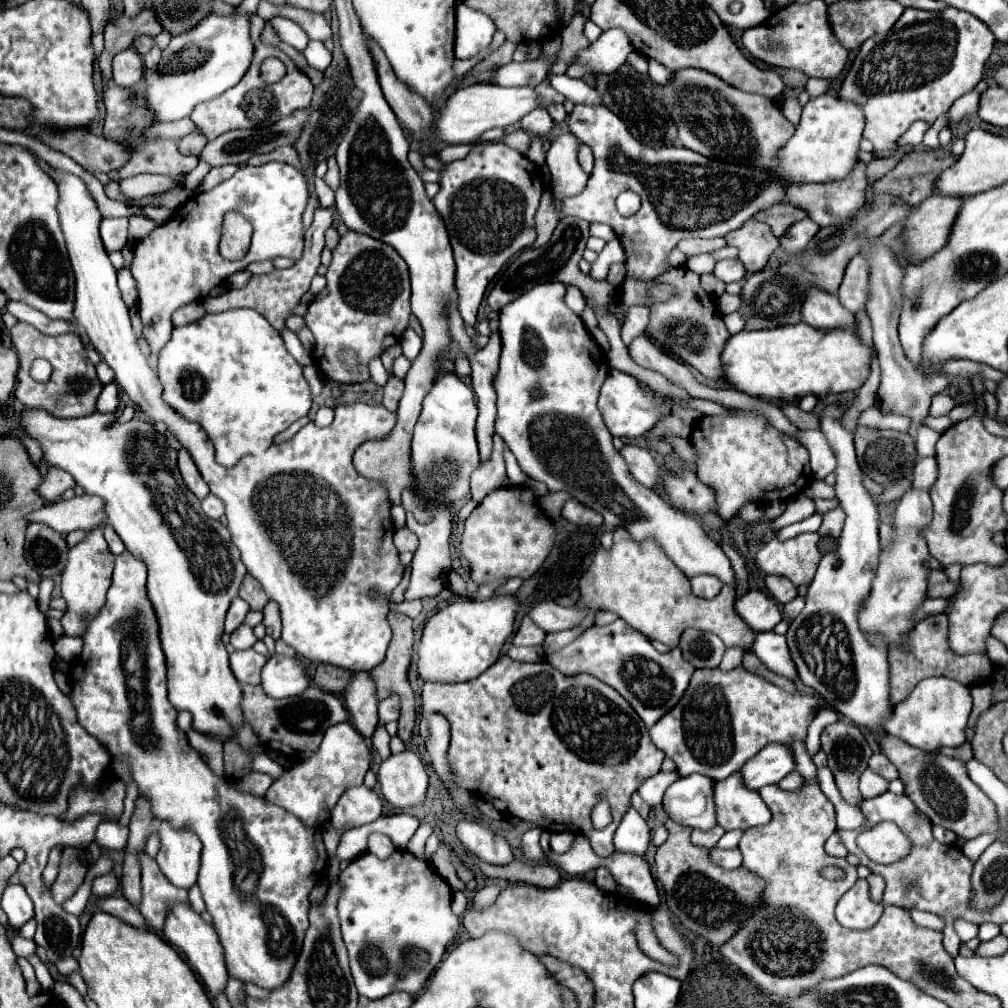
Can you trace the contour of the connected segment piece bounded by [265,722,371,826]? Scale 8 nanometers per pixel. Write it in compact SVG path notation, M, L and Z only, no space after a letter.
M351 722L335 724L327 728L321 746L307 758L287 770L273 786L267 790L265 798L271 804L283 806L287 812L295 814L307 826L319 826L329 818L331 808L337 804L339 796L353 786L363 784L363 776L369 770L371 752L365 744L365 738L357 732Z

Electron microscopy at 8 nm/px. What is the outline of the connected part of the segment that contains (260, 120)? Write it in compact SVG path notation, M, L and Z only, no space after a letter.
M253 14L253 16L251 16L251 42L255 44L255 56L253 56L253 60L251 60L251 68L247 70L247 76L243 76L243 80L241 80L237 86L229 88L227 92L223 92L223 94L217 96L215 100L197 104L195 110L193 110L193 114L191 114L191 120L201 128L201 134L207 136L207 140L215 140L215 138L221 136L223 132L237 130L237 128L265 128L265 126L271 126L271 124L275 124L277 120L289 116L293 110L297 110L297 108L307 108L307 106L311 104L313 84L311 84L311 80L291 62L291 58L289 58L287 54L283 54L283 58L279 58L279 60L283 60L285 66L287 66L287 74L285 74L285 78L283 78L281 82L277 82L277 84L265 84L263 80L259 80L259 78L261 78L261 76L259 76L259 64L261 64L267 56L281 56L281 54L279 54L279 52L281 52L279 48L275 48L275 46L265 46L265 44L259 40L263 26L265 26L265 20L259 18L257 14Z

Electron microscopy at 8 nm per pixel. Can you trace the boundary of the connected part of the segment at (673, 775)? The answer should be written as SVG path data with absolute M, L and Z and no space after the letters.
M659 772L643 782L643 786L637 790L639 796L649 804L649 806L659 806L663 802L665 790L679 778L677 772Z

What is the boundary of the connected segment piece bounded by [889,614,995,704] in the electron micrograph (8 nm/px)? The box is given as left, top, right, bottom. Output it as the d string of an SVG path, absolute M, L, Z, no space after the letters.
M935 614L935 616L925 616L917 628L911 632L909 638L909 652L899 652L893 650L889 652L889 666L891 666L891 702L899 704L903 702L919 684L919 680L929 678L929 676L947 676L953 680L959 680L967 684L967 678L987 678L991 680L995 676L995 664L989 660L985 652L981 654L967 654L959 656L951 652L949 640L947 640L947 630L949 630L949 620L945 614Z

